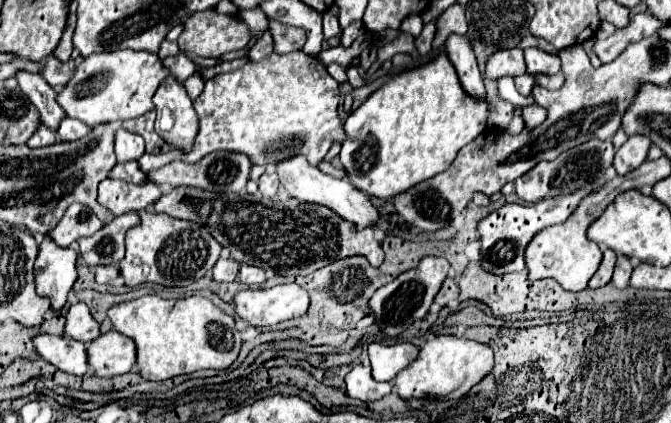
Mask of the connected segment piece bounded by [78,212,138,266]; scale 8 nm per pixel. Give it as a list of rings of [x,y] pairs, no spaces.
[[[122,214],[88,238],[80,238],[80,254],[88,266],[118,264],[124,258],[124,234],[138,224],[138,216]]]

